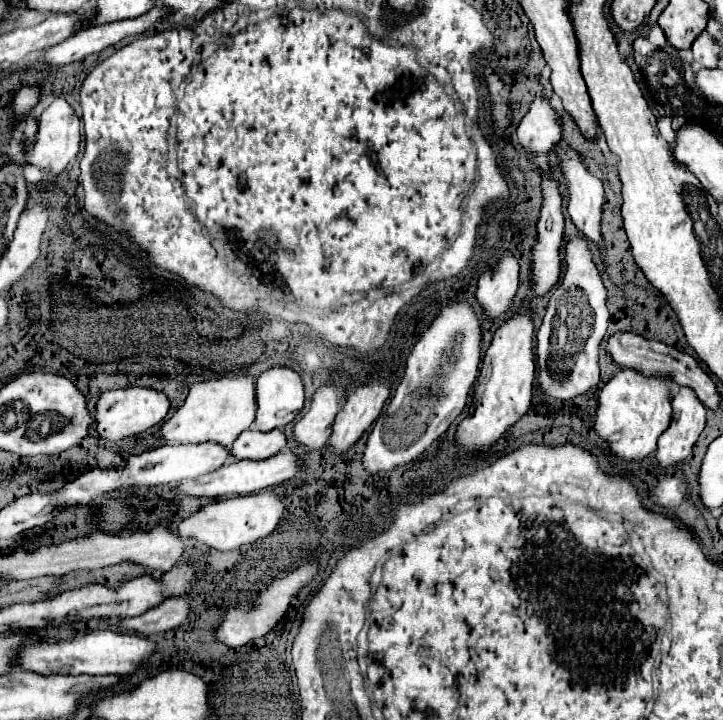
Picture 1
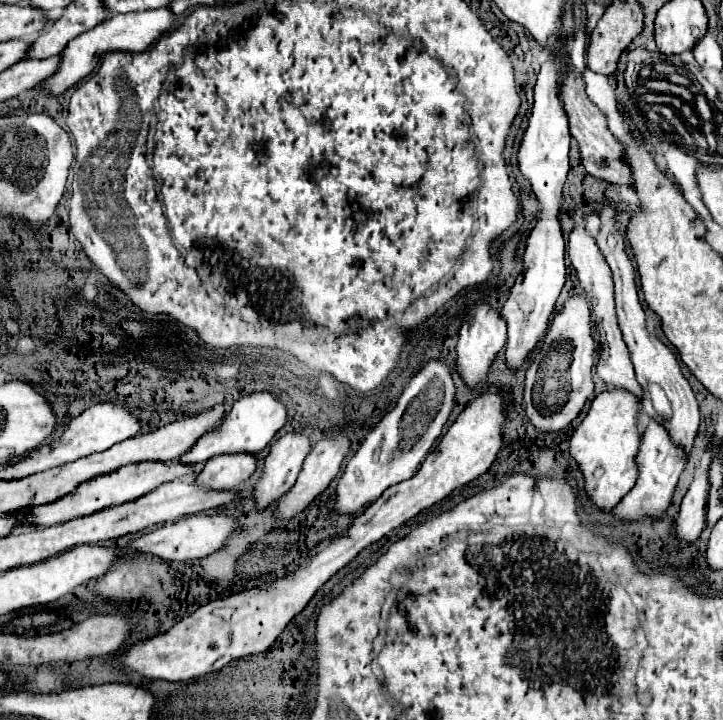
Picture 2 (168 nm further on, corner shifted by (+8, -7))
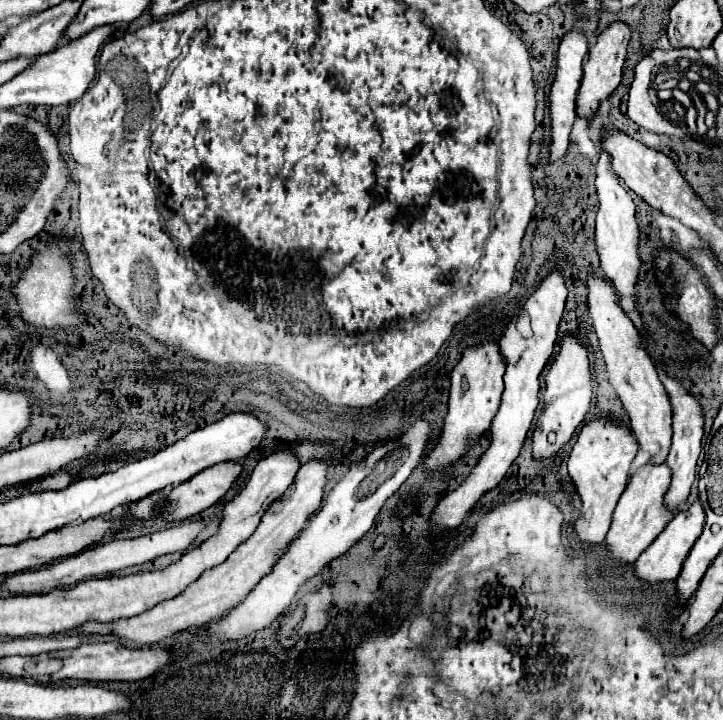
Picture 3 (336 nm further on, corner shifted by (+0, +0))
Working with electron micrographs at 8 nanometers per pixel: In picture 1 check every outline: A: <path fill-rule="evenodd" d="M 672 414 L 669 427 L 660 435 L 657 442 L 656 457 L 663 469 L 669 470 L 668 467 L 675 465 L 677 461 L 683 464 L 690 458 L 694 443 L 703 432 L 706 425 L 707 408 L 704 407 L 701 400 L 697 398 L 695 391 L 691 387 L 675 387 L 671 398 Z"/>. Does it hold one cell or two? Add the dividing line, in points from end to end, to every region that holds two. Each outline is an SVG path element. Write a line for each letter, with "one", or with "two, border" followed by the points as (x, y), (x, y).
A: one

